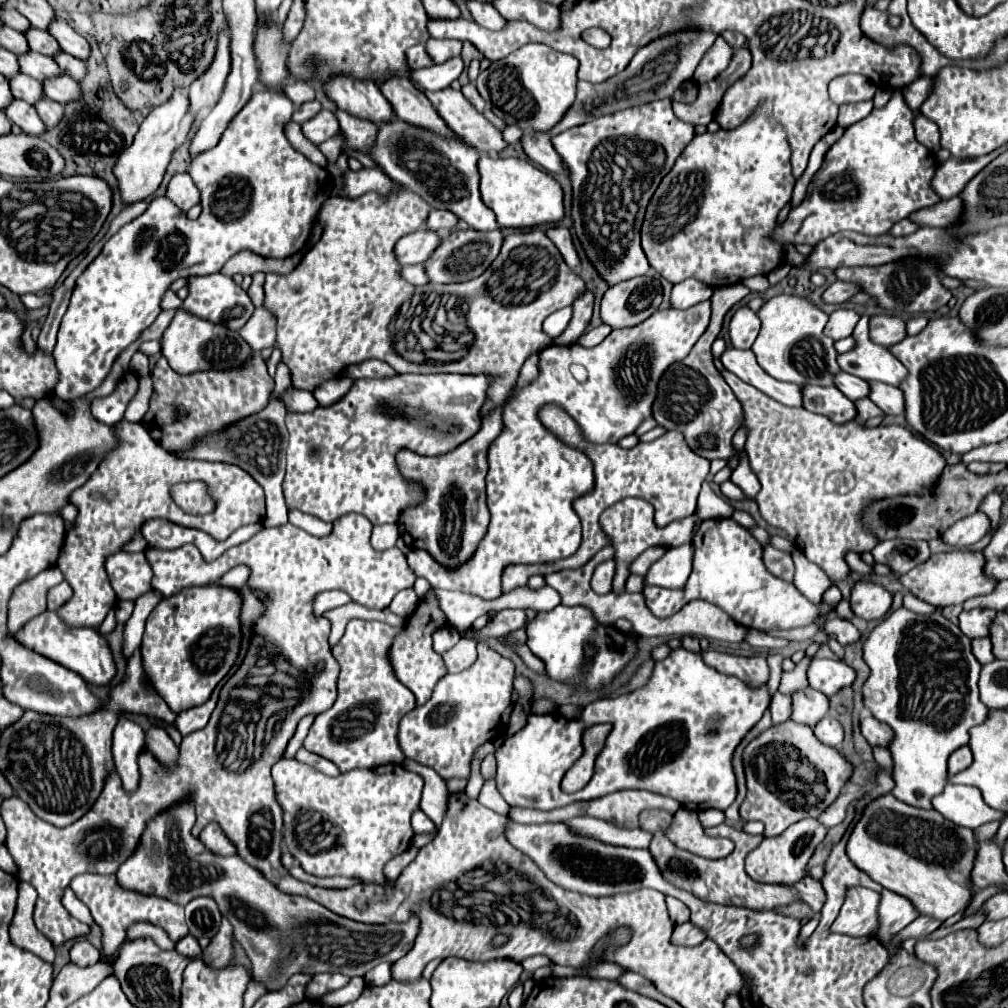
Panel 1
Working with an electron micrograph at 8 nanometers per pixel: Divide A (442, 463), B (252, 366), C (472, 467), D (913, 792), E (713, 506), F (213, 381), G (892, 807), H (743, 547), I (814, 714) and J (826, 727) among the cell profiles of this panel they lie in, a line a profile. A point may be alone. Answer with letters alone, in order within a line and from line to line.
A C
B F
D
E
G
H
I
J

